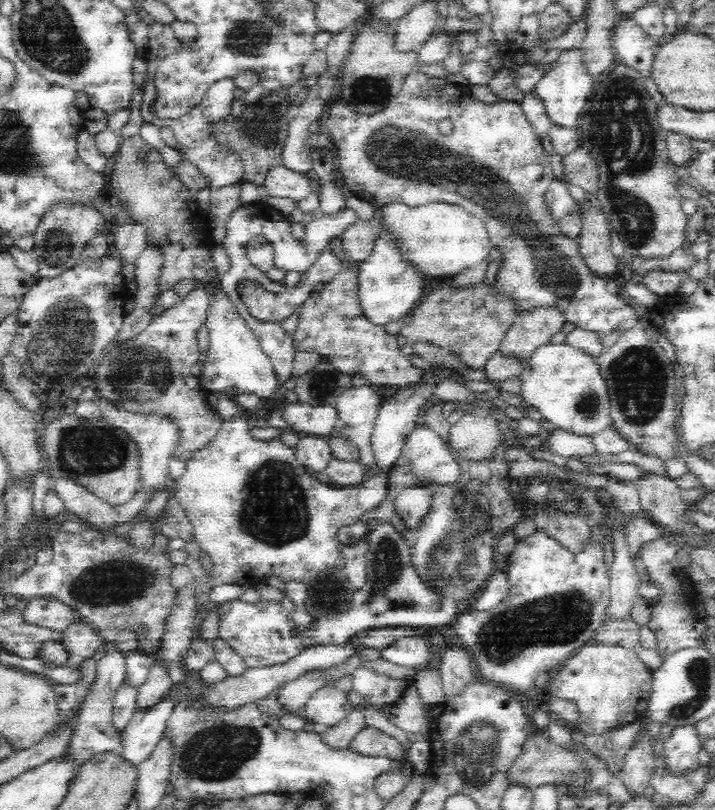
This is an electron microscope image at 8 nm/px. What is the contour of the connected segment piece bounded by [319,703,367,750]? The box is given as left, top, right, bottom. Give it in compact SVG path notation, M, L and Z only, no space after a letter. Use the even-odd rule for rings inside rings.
M363 703L362 706L363 707L352 710L352 712L336 726L332 726L327 731L320 733L319 737L322 739L322 742L325 742L326 746L335 748L336 750L349 748L352 739L367 726L363 714L367 707L365 707L365 703Z

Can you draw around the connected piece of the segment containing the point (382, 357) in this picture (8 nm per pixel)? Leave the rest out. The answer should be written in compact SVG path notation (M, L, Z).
M352 262L350 266L342 266L331 282L326 283L322 290L312 294L299 306L297 329L293 334L296 352L314 352L320 355L320 360L332 363L336 370L350 376L362 374L372 385L397 386L400 389L426 384L424 370L417 368L409 361L409 357L402 355L395 335L387 334L384 327L372 324L362 316L359 308L358 264Z

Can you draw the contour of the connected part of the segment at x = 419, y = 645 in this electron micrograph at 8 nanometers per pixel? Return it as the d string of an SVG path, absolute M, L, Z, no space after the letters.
M408 637L394 642L388 648L384 648L380 651L380 654L381 658L392 662L392 664L421 670L422 666L426 666L433 657L433 650L431 646L426 644L426 640Z

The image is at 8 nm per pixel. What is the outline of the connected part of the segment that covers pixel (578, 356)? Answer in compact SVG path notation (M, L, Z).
M566 343L539 346L518 376L522 380L524 407L534 407L542 413L549 427L572 434L593 437L612 427L610 391L602 376L597 359Z

